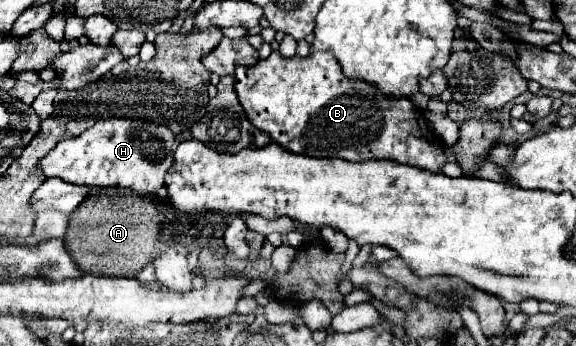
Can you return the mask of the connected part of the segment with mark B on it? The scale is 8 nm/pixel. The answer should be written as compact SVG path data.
M272 52L266 60L252 64L252 68L236 68L234 76L234 90L248 120L290 152L316 158L344 158L350 162L394 160L430 172L440 172L440 168L448 162L444 144L430 132L422 110L416 108L410 98L384 96L374 84L368 84L366 80L346 78L330 52L312 52L306 58L284 58L280 52Z

